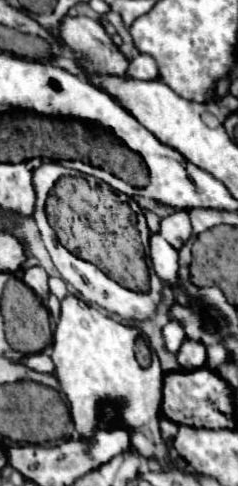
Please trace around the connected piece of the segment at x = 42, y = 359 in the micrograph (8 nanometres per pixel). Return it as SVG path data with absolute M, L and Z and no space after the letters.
M38 352L38 354L24 356L20 362L22 362L26 368L32 368L32 370L42 372L42 374L52 374L52 372L54 372L54 362L52 362L52 358L50 358L46 352Z

